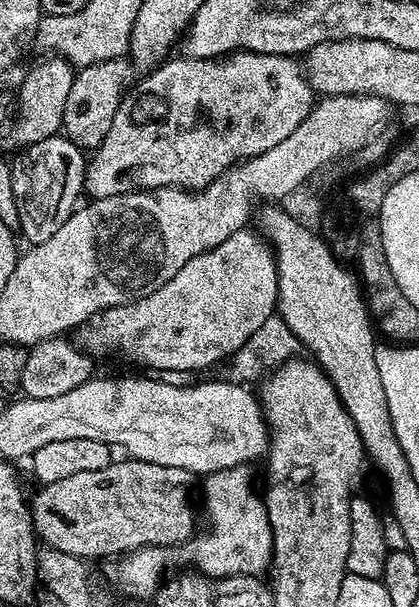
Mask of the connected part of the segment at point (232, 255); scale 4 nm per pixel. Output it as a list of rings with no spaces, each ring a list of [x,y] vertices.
[[[248,228],[235,231],[235,235],[223,239],[219,247],[195,255],[195,259],[183,263],[179,275],[175,275],[175,279],[167,279],[159,291],[151,291],[151,295],[132,301],[130,305],[111,307],[97,313],[76,330],[76,344],[90,355],[122,353],[135,364],[146,365],[149,368],[146,370],[162,369],[165,375],[209,369],[216,361],[224,362],[231,358],[277,308],[277,259],[268,241],[256,232],[249,232]]]

